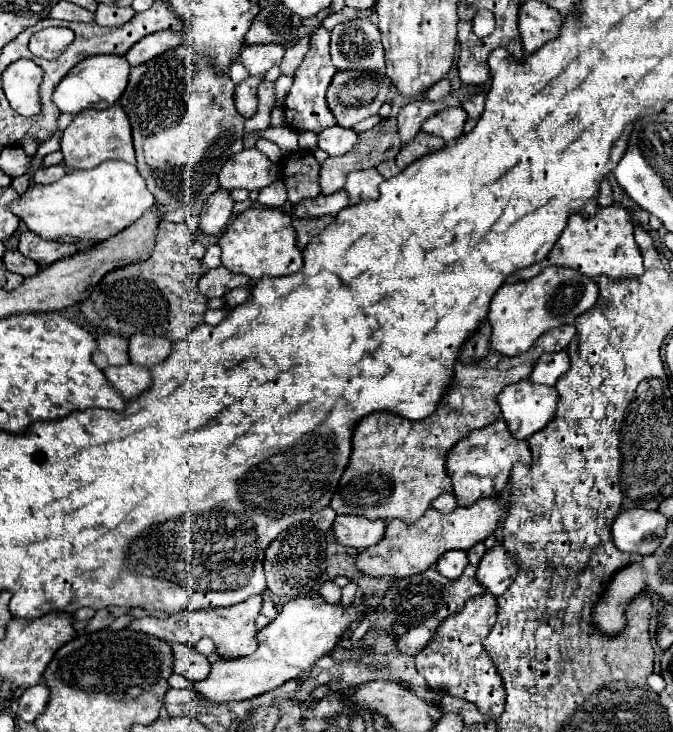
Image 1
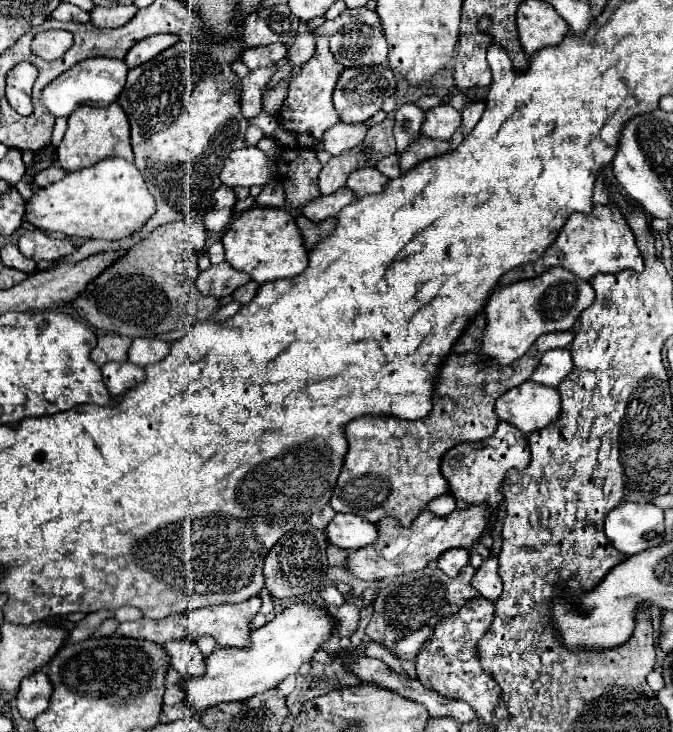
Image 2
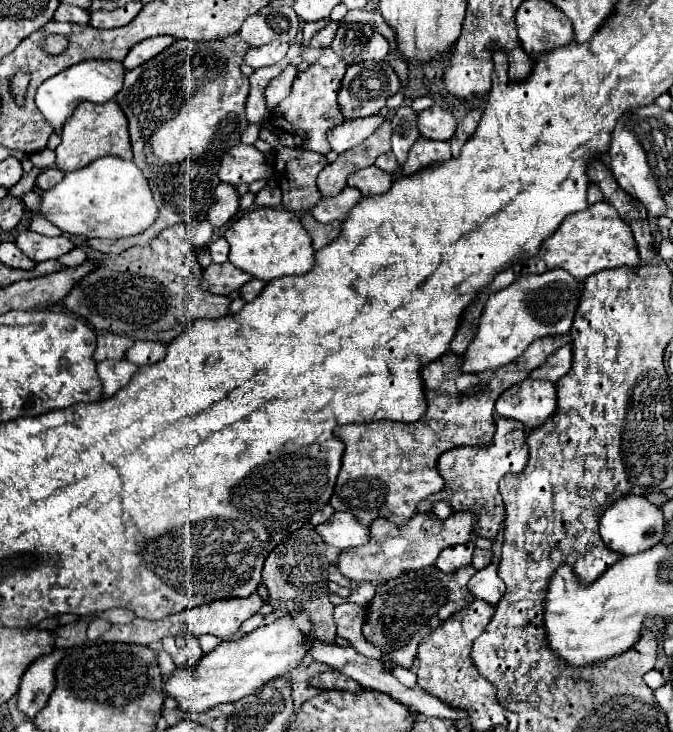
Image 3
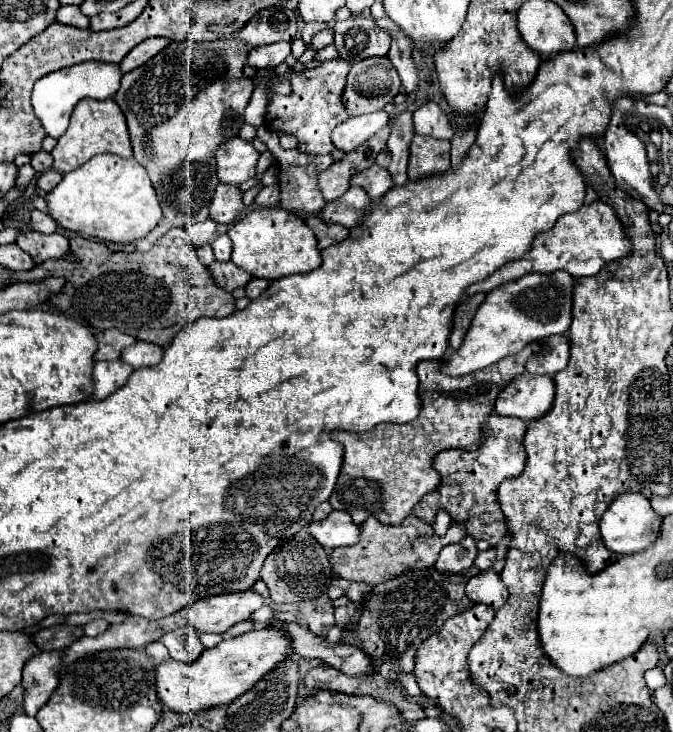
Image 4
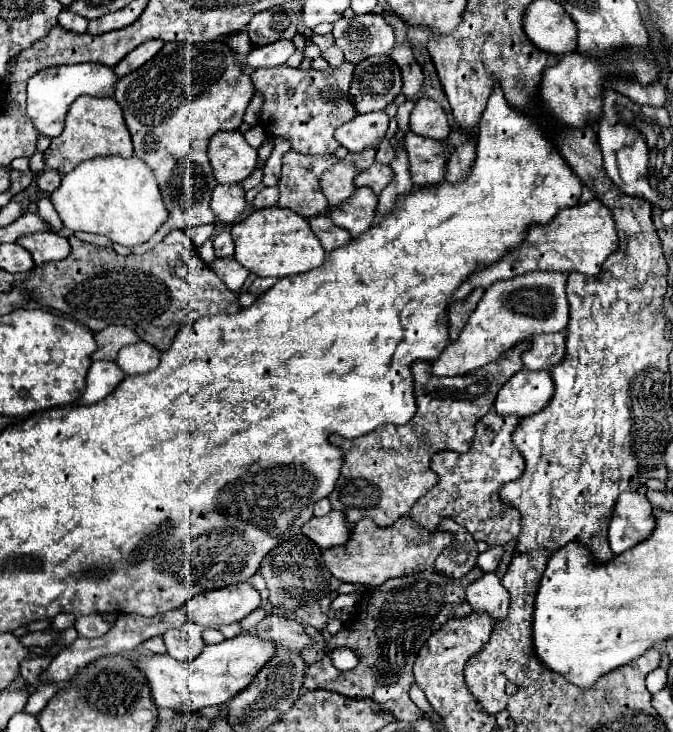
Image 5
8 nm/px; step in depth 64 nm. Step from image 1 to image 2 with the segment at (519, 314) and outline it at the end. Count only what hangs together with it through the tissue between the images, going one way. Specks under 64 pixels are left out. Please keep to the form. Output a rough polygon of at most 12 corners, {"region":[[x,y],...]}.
{"region":[[566,268],[498,286],[482,352],[510,364],[594,302]]}

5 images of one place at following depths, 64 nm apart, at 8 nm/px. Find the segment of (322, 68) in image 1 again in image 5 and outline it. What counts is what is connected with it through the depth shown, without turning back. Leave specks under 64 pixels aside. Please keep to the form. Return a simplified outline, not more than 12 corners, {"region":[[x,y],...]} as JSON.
{"region":[[354,66],[256,70],[260,126],[300,154],[334,154],[356,114]]}

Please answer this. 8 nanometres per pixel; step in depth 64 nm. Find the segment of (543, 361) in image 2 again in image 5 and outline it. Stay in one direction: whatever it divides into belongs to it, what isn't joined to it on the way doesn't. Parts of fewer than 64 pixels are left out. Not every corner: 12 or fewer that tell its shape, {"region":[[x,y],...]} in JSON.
{"region":[[564,332],[536,336],[522,362],[528,370],[550,370],[566,352]]}

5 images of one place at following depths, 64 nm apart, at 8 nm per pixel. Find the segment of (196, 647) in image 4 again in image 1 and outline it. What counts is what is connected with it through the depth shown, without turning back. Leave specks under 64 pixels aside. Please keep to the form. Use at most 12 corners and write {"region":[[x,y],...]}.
{"region":[[172,644],[174,672],[196,684],[210,660],[194,646]]}

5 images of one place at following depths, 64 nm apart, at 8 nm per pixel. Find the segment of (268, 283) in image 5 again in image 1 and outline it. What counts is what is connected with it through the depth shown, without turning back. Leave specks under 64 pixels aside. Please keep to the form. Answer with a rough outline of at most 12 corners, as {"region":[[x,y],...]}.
{"region":[[250,286],[226,292],[226,308],[242,304],[250,296]]}

